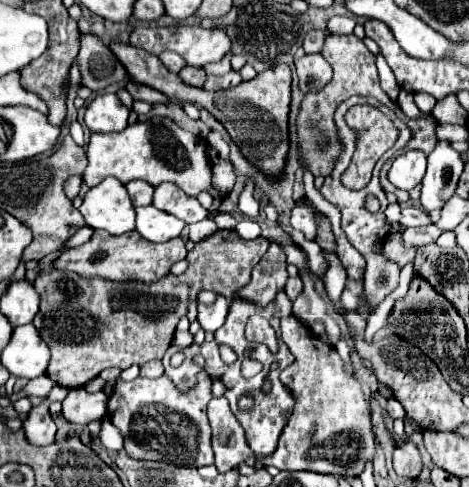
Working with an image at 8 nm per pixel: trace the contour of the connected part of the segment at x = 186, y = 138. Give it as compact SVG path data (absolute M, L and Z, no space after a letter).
M153 116L145 122L127 126L117 134L91 134L87 160L89 164L83 174L83 182L87 186L97 186L103 178L113 176L121 184L131 180L145 180L151 186L173 182L189 196L197 196L201 190L209 190L219 198L219 192L211 188L211 162L207 162L205 142L195 134L179 128L171 118Z

